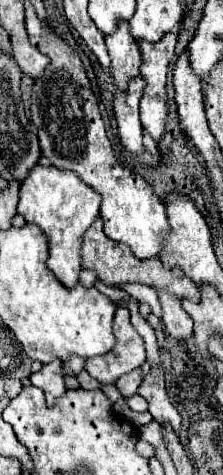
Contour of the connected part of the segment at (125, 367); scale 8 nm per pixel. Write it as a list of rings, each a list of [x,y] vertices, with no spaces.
[[[118,308],[114,316],[114,336],[116,346],[112,352],[86,358],[84,368],[102,384],[114,384],[122,374],[132,372],[142,366],[146,360],[144,340],[130,324],[130,312],[126,308]]]

